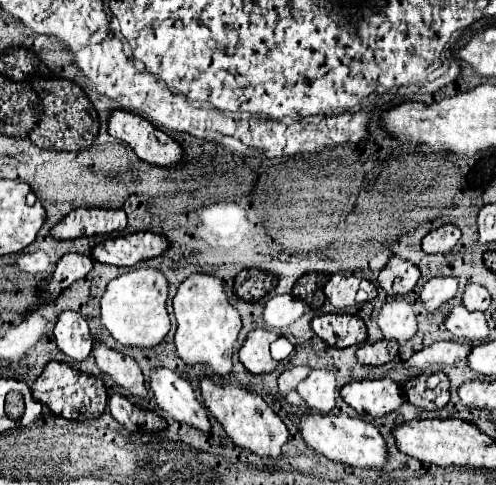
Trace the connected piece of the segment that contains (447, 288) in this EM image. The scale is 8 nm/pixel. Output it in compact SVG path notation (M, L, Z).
M433 277L427 281L421 289L421 301L425 305L425 311L429 315L437 313L437 309L443 307L449 299L453 299L457 293L457 279L453 277Z

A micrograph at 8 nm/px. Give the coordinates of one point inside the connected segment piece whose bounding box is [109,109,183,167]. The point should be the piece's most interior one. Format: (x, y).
(154, 146)

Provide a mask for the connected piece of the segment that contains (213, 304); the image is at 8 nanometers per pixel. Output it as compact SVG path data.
M191 275L179 285L173 299L173 309L177 319L175 347L179 359L191 367L207 365L215 375L227 377L233 369L231 355L237 335L241 331L241 319L237 309L227 301L221 281L213 275Z

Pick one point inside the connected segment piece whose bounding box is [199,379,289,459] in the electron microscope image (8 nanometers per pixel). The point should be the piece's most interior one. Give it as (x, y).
(251, 424)

